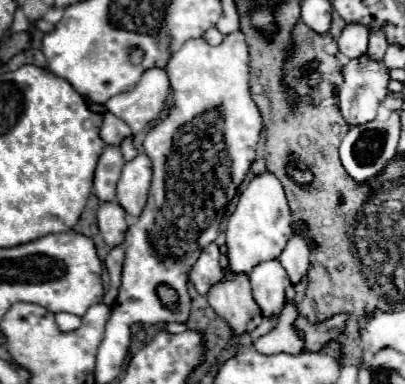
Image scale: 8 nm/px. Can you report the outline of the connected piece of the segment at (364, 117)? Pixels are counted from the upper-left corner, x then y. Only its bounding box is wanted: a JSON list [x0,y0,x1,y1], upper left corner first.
[340,54,388,126]

